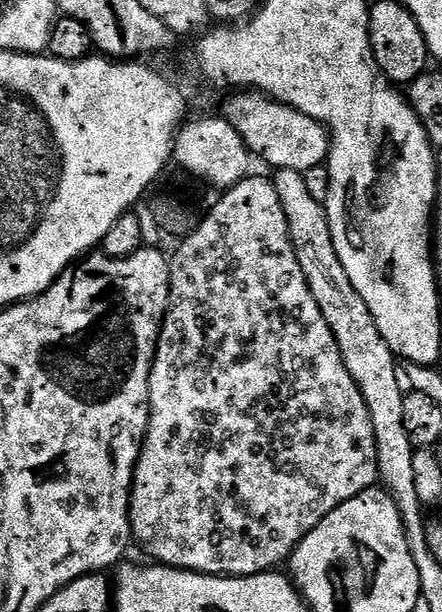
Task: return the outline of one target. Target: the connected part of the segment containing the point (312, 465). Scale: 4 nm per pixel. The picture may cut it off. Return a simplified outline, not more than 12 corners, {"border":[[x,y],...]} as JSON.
{"border":[[249,174],[170,256],[132,539],[273,571],[378,484]]}

